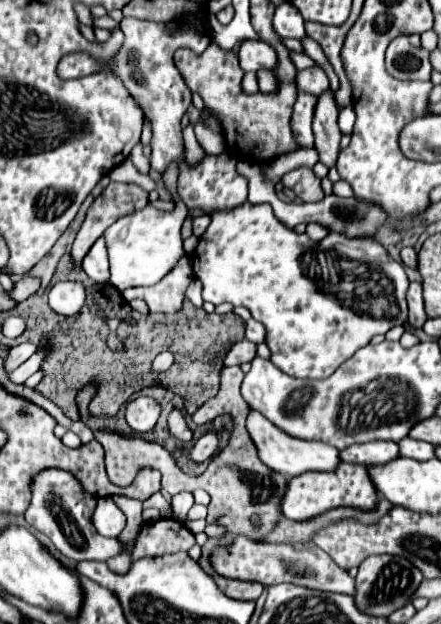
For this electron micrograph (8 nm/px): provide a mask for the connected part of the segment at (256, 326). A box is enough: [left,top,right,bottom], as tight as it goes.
[246,319,266,345]

